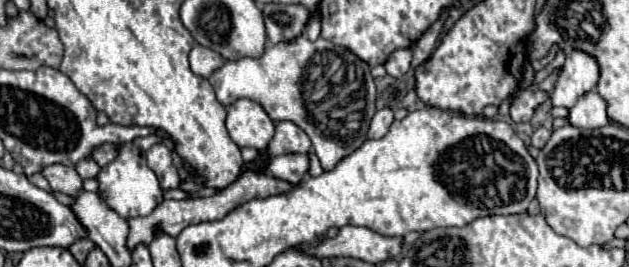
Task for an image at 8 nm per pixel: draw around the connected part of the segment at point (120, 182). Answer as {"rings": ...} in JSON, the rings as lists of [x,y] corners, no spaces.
{"rings":[[[148,135],[148,137],[138,137],[130,143],[124,143],[118,157],[112,163],[108,163],[106,167],[102,167],[100,173],[96,175],[96,179],[100,181],[100,197],[122,217],[148,215],[154,211],[158,201],[162,201],[162,189],[156,183],[156,175],[146,165],[146,151],[158,141],[160,141],[160,137]]]}

